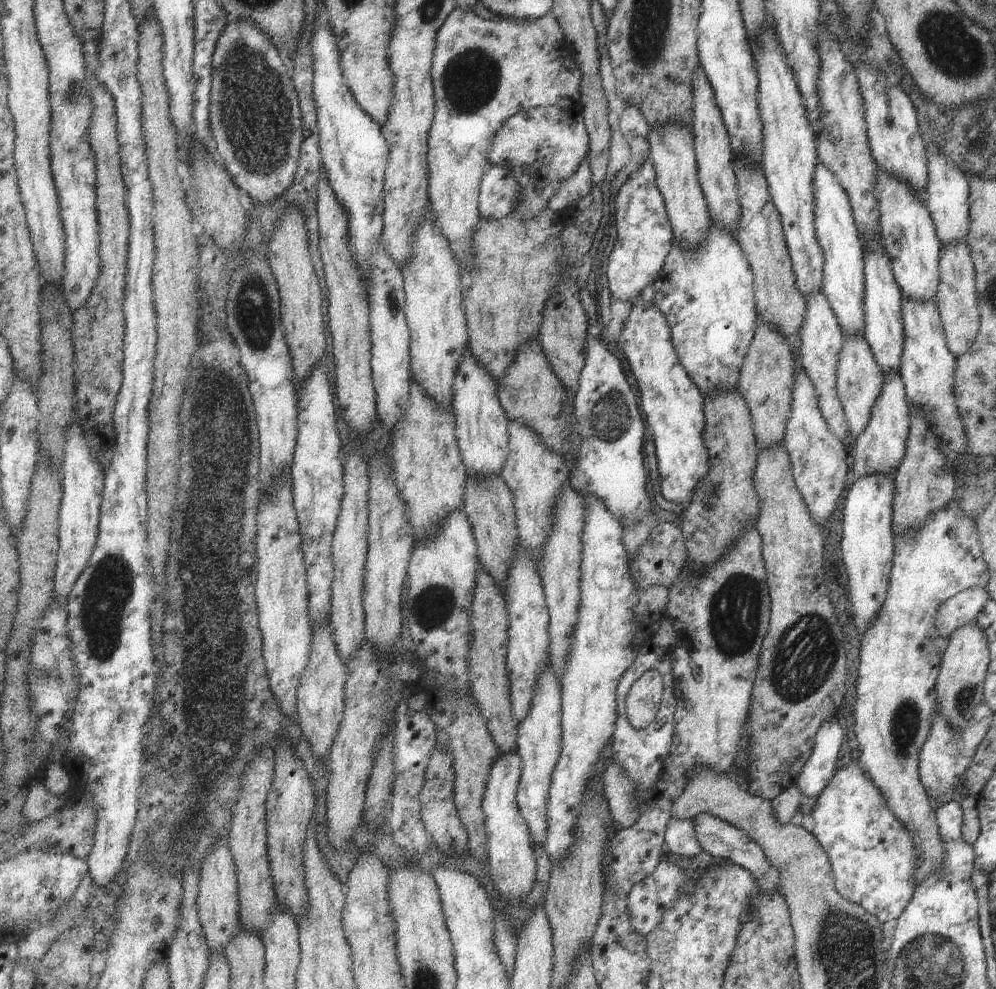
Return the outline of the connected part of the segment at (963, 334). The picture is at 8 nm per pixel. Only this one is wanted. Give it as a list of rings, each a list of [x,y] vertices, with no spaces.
[[[963,243],[943,245],[938,262],[938,285],[934,300],[940,316],[949,352],[958,357],[967,352],[978,333],[980,316],[976,305],[974,268],[968,246]]]

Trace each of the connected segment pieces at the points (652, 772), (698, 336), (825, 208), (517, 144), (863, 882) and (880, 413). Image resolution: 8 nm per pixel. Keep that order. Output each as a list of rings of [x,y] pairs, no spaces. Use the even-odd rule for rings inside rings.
[[[641,656],[637,658],[637,666],[625,672],[624,677],[619,680],[617,686],[617,706],[618,719],[617,728],[612,738],[612,747],[614,748],[613,761],[617,761],[627,774],[638,782],[638,787],[642,790],[642,797],[646,795],[646,790],[652,790],[652,784],[664,772],[664,764],[672,753],[673,739],[676,737],[676,678],[673,676],[673,659],[669,656]],[[650,670],[659,670],[664,678],[664,697],[657,713],[657,718],[651,726],[638,729],[635,728],[629,720],[626,713],[626,698],[629,696],[631,687],[642,674]]]
[[[711,222],[705,242],[693,257],[685,255],[674,244],[666,258],[663,274],[654,282],[653,289],[656,305],[668,318],[681,364],[688,371],[689,378],[701,389],[701,394],[709,395],[714,391],[735,390],[756,328],[756,312],[751,267],[733,236]]]
[[[817,162],[813,171],[812,183],[814,233],[824,260],[821,291],[837,319],[842,334],[844,331],[845,335],[857,335],[864,330],[862,242],[853,224],[850,204],[845,191],[839,186],[833,173]]]
[[[551,105],[533,107],[506,120],[493,137],[488,159],[492,166],[507,167],[525,188],[522,190],[522,200],[513,212],[516,211],[526,221],[532,221],[548,208],[562,181],[568,181],[577,174],[589,151],[590,134],[580,109],[565,110]]]
[[[856,760],[849,761],[845,766],[837,769],[833,776],[829,779],[829,782],[822,788],[822,792],[819,792],[816,798],[816,805],[811,810],[811,818],[813,818],[813,829],[811,834],[815,837],[815,840],[821,845],[821,848],[827,855],[830,869],[834,876],[834,889],[841,898],[848,900],[849,903],[858,904],[867,914],[873,915],[880,923],[893,922],[905,908],[905,905],[909,902],[912,895],[912,887],[915,886],[912,880],[912,874],[916,867],[916,855],[913,854],[913,843],[904,826],[891,814],[891,811],[887,808],[883,797],[879,794],[876,786],[866,777],[866,774],[860,769],[860,766]]]
[[[898,373],[883,375],[879,396],[876,398],[870,410],[869,420],[865,428],[855,438],[855,448],[853,448],[853,466],[849,480],[855,482],[861,477],[878,474],[883,477],[894,476],[900,460],[903,458],[906,438],[910,429],[910,412],[904,386]]]

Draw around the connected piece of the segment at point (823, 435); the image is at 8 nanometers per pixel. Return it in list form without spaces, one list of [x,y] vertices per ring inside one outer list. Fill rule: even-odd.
[[[799,372],[794,376],[790,397],[789,418],[781,444],[788,456],[795,490],[801,495],[811,520],[821,528],[821,524],[838,508],[839,493],[843,492],[844,484],[849,481],[845,452],[841,441],[829,430],[816,407],[813,385],[805,373]]]

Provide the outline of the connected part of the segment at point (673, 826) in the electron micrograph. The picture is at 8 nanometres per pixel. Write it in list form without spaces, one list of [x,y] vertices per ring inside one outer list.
[[[671,818],[666,830],[666,844],[668,850],[681,854],[681,856],[692,857],[701,852],[702,848],[696,838],[693,838],[692,820],[677,820]]]

